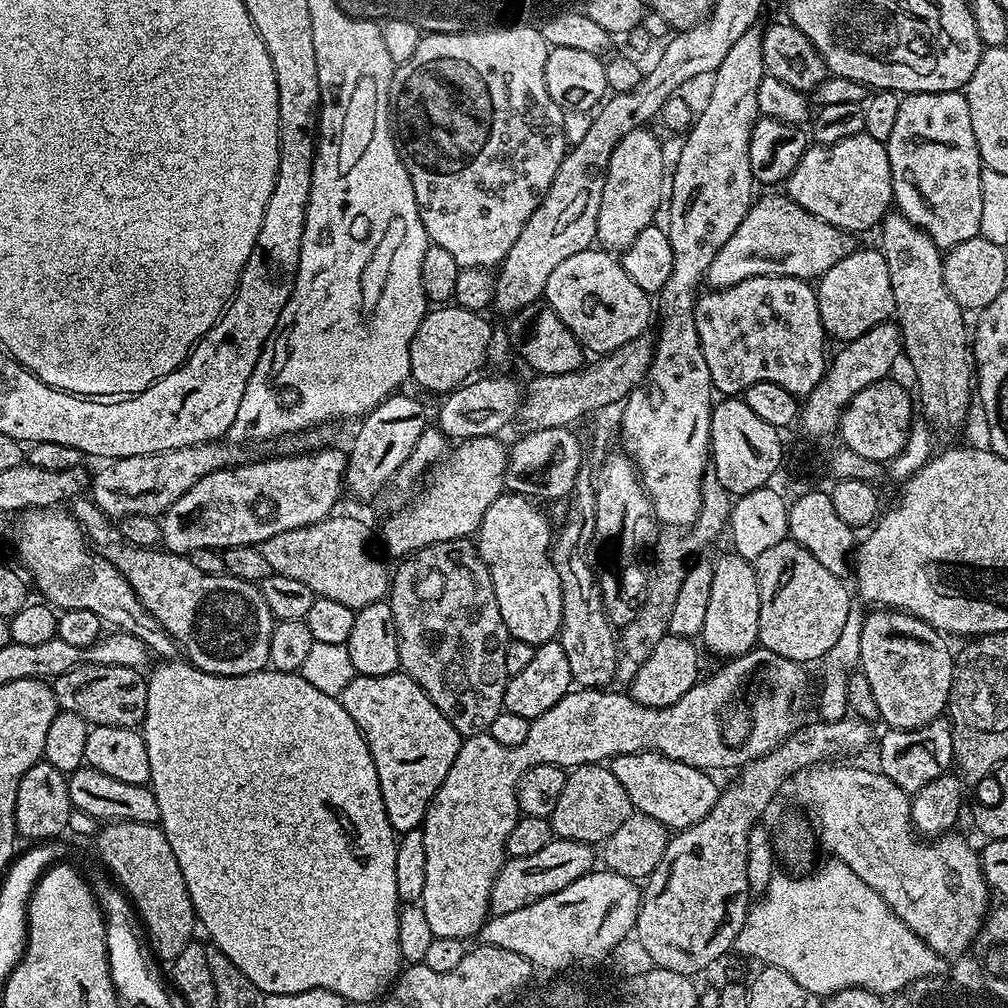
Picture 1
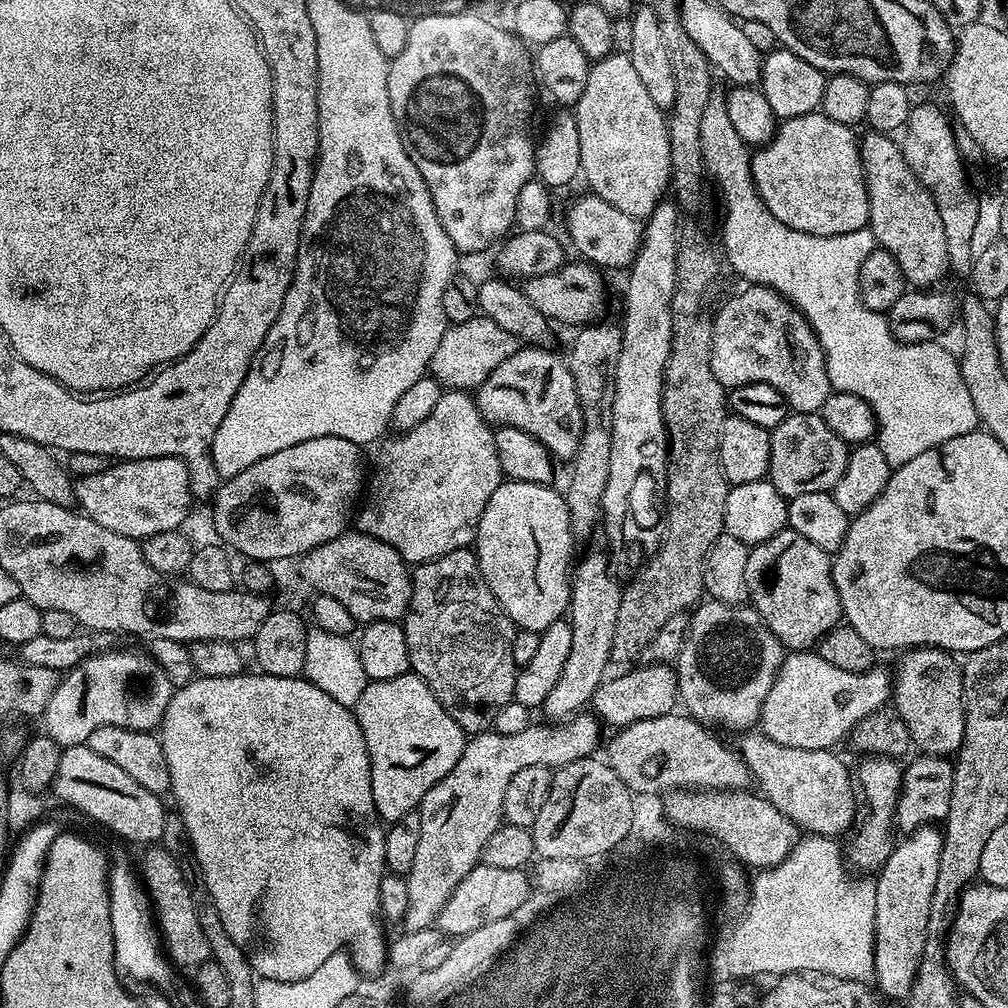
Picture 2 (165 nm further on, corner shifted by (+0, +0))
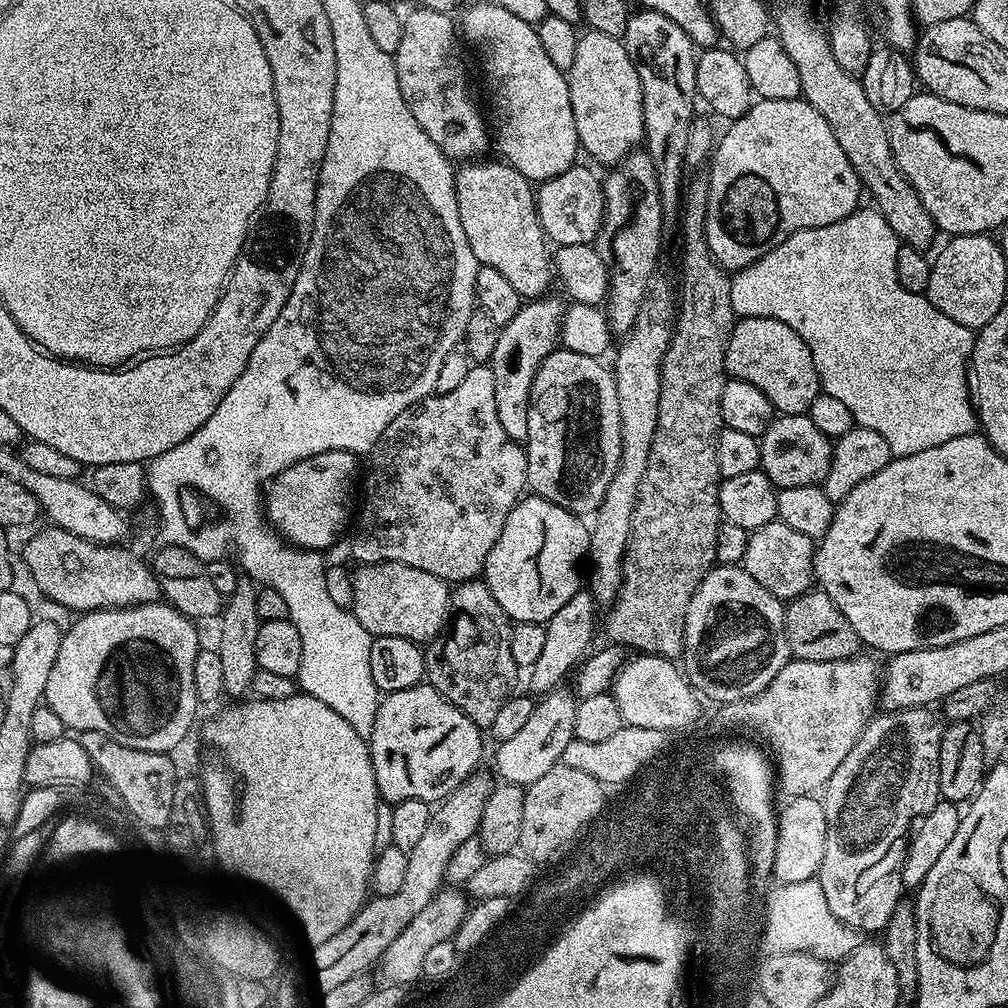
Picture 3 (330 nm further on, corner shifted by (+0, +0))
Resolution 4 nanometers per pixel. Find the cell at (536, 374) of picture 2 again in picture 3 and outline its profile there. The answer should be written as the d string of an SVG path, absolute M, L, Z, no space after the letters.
M561 347L544 359L530 386L528 488L581 518L591 517L598 510L622 458L616 378L604 362Z

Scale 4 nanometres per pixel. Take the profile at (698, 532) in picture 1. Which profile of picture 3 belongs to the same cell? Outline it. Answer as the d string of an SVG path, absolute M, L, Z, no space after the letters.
M700 178L692 183L686 190L682 215L679 217L680 228L684 231L684 253L680 256L680 296L678 292L678 311L674 316L672 340L668 343L668 349L664 355L664 361L660 364L660 397L658 398L658 426L654 430L654 442L650 446L650 458L646 462L646 474L642 474L638 486L638 498L634 502L632 511L632 533L628 539L628 548L624 552L624 573L622 574L622 586L620 594L607 609L608 621L603 621L602 628L608 631L608 640L613 644L623 644L629 650L635 650L640 654L650 656L664 656L676 658L684 651L684 627L686 626L686 610L690 606L690 598L694 598L694 590L699 586L701 578L717 563L716 543L718 542L718 530L722 523L720 514L720 471L718 470L718 458L716 457L716 436L722 427L720 418L720 403L722 402L722 386L726 379L724 371L724 359L726 358L726 346L728 335L732 332L734 313L730 306L730 276L720 263L710 254L704 223L706 222L706 202L708 201L707 179Z

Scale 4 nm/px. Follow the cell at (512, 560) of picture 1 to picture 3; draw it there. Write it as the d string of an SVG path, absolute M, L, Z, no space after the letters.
M528 494L514 505L510 510L510 514L506 518L506 526L502 526L502 534L498 534L498 540L494 542L494 546L486 558L482 573L482 579L484 583L488 585L490 594L494 594L498 606L502 606L502 610L508 615L509 620L517 624L521 624L522 622L534 622L535 624L545 625L550 618L554 618L554 614L558 614L558 610L562 610L562 606L566 606L566 602L570 602L570 598L574 598L576 592L581 591L580 559L583 561L588 554L589 531L589 525L585 523L581 517L575 516L570 510L566 510L562 506L558 506L554 502L550 502L541 496Z

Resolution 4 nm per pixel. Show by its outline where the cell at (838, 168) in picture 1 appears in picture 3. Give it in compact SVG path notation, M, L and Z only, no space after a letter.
M803 98L795 100L757 99L752 107L746 110L744 116L731 121L725 128L728 129L725 130L724 137L721 140L719 137L718 143L714 148L714 155L710 160L712 173L707 173L706 176L708 201L706 202L704 233L706 234L706 242L708 243L710 254L720 263L720 267L729 273L735 274L739 272L741 268L753 264L758 258L762 258L762 254L777 248L790 232L797 232L803 228L830 226L834 222L846 218L856 211L857 208L861 207L860 192L862 196L862 185L858 174L854 170L854 166L850 166L850 158L846 158L846 150L842 150L842 146L838 146L838 138L834 138L834 130L830 130L830 122L826 122L826 118L822 118L822 114L818 114L818 110L814 110L814 106L809 104L807 100Z

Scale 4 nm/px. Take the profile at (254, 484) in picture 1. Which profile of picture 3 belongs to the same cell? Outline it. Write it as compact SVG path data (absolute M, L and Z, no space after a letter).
M326 450L305 460L294 462L266 485L266 519L283 539L297 548L325 550L344 532L354 516L352 491L357 491L357 453Z

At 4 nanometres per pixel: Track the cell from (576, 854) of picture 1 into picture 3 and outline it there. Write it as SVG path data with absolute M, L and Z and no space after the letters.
M456 886L441 887L432 900L422 906L422 911L414 918L414 922L410 922L410 926L406 926L406 930L402 930L402 934L398 934L394 942L390 942L382 957L384 980L389 985L415 985L421 979L426 954L430 949L438 942L446 942L455 937L470 909L470 900L460 892L463 891Z

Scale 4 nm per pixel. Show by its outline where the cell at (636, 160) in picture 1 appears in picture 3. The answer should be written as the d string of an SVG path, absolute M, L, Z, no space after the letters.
M591 30L585 33L580 36L574 66L566 73L570 106L574 110L581 149L598 163L615 166L639 149L644 139L642 82L623 39Z

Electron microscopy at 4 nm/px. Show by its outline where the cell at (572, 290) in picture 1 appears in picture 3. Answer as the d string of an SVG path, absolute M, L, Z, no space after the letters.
M464 162L455 169L458 218L462 218L466 242L474 250L477 265L498 270L521 298L539 298L554 284L554 264L536 213L533 185L507 162L476 163L480 162Z

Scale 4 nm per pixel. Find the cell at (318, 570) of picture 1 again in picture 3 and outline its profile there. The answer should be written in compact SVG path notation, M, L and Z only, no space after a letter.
M402 562L360 564L357 569L352 572L354 602L350 611L372 637L406 638L424 646L445 631L450 616L449 581Z

